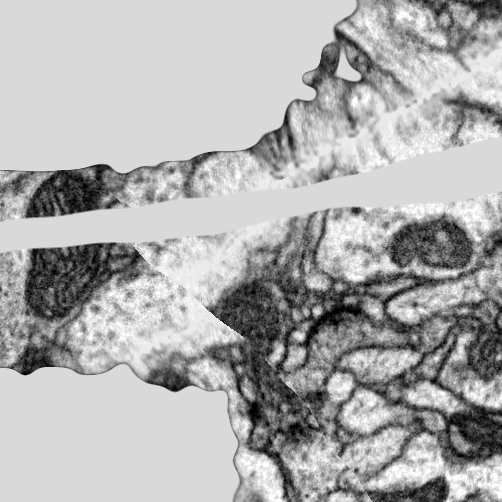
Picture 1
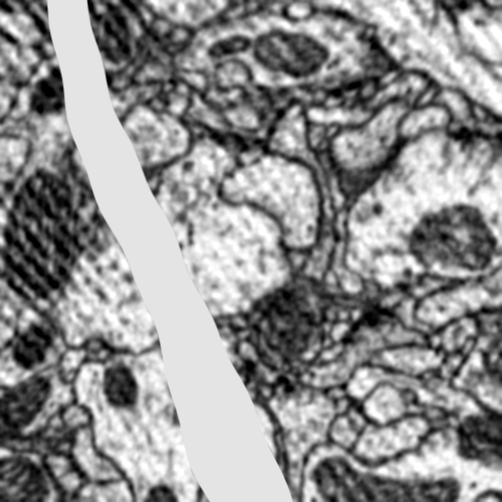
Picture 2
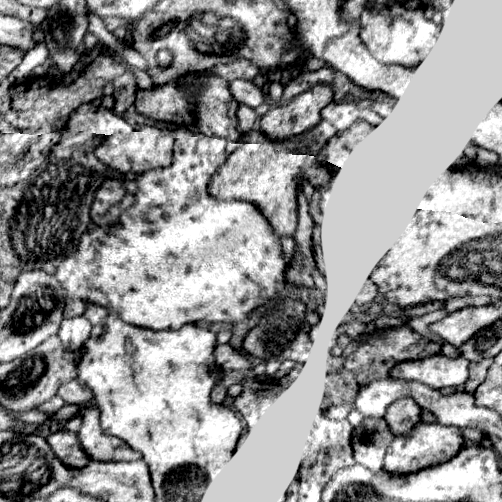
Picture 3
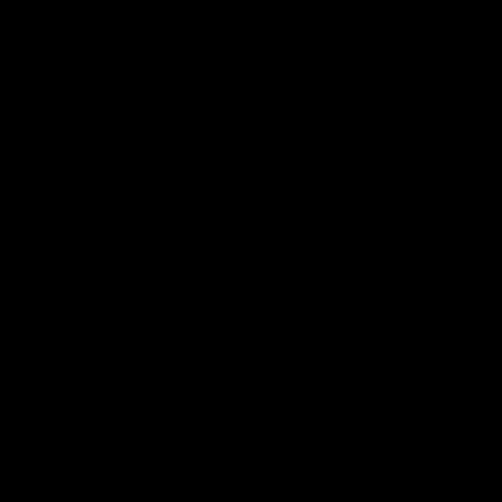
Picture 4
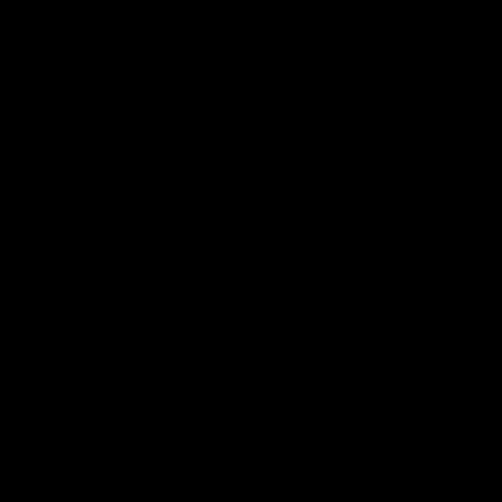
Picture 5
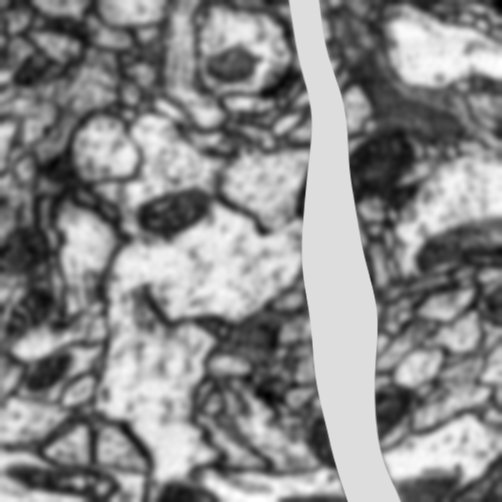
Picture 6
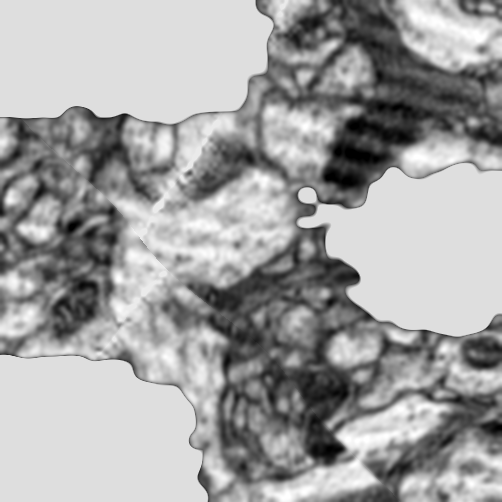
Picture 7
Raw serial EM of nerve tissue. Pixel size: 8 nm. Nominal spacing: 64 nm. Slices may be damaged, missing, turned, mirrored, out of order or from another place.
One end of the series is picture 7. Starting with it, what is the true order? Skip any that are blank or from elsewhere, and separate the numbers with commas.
7, 6, 3, 2, 1

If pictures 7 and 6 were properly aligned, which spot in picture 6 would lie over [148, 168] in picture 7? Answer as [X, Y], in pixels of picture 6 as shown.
[105, 177]

